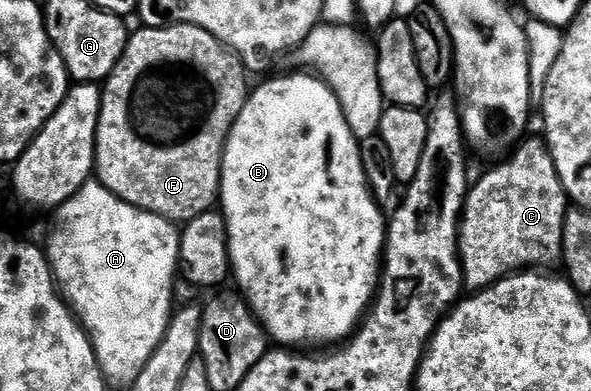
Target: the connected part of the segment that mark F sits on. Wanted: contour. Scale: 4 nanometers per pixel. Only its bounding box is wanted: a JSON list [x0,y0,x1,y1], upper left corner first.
[94,22,246,222]

